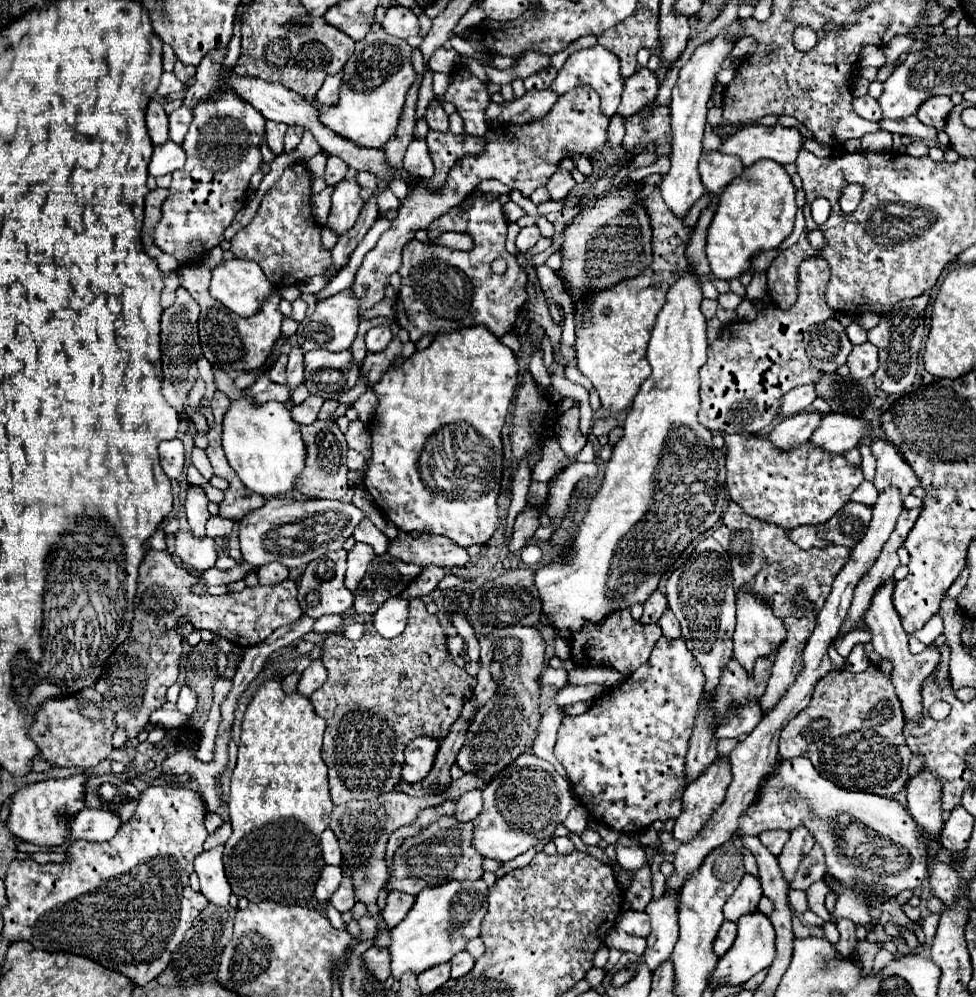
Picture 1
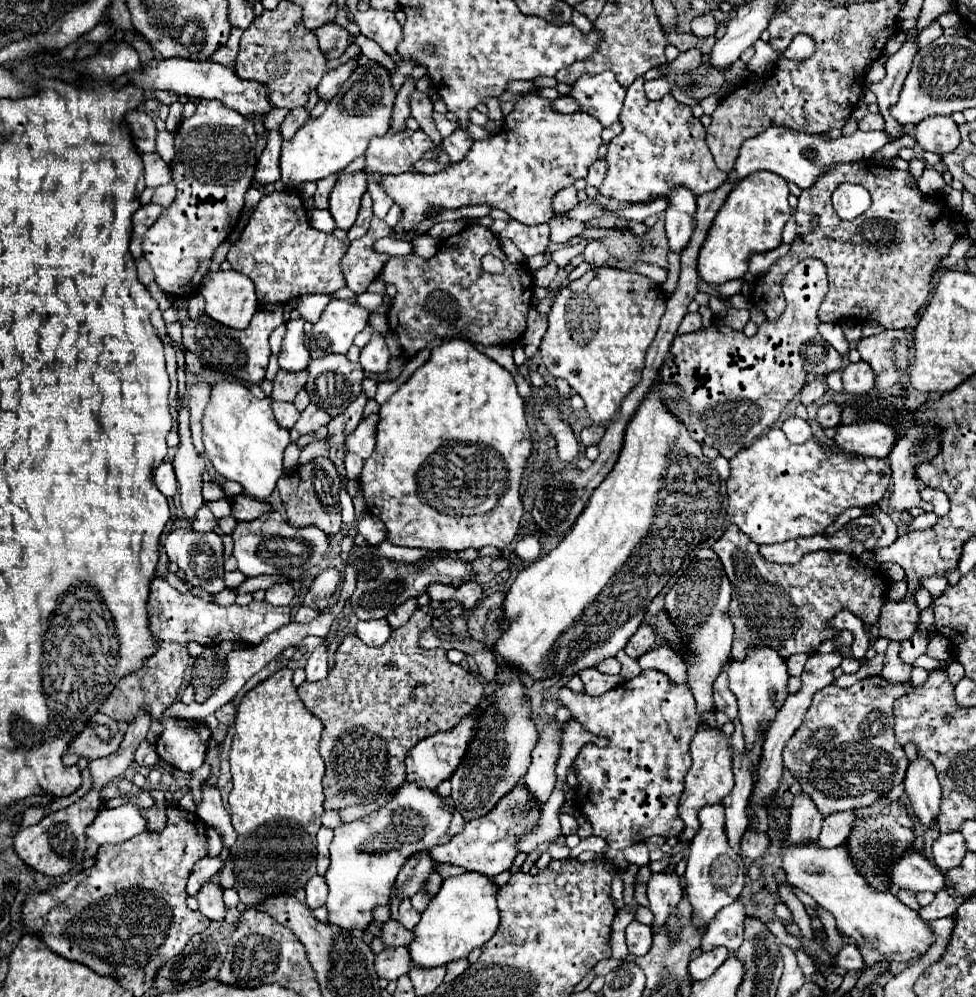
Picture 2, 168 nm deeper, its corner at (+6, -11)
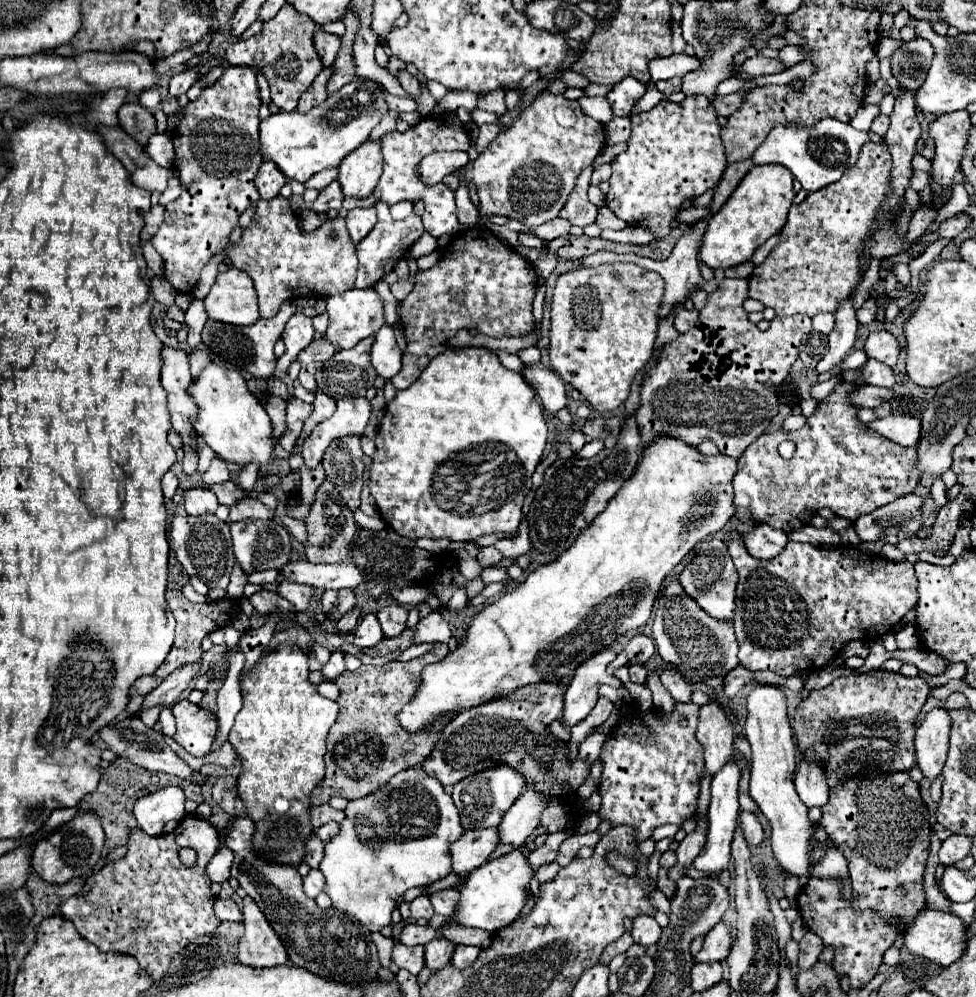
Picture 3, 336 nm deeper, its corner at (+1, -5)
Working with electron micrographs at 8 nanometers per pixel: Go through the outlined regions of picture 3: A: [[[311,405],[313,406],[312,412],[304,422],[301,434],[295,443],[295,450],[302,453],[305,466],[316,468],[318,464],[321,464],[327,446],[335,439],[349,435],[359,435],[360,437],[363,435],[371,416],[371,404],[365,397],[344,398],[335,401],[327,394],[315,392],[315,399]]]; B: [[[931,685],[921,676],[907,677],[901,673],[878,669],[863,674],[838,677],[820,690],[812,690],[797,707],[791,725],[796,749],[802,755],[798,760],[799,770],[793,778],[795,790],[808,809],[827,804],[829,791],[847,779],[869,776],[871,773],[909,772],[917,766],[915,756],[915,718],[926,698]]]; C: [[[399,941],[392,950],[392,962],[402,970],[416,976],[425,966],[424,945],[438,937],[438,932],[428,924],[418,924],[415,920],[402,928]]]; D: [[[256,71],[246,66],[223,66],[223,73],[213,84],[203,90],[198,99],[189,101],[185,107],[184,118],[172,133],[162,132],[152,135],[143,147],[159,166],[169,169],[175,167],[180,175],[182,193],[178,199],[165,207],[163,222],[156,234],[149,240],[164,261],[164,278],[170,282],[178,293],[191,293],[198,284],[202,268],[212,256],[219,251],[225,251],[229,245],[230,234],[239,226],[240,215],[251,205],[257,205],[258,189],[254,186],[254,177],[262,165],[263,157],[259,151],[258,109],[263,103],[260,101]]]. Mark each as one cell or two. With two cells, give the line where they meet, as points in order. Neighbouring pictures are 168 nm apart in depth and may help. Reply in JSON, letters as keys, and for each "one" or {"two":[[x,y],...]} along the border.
{"A":{"two":[[337,401],[333,413],[325,420],[322,420],[310,432],[300,444],[298,450]]},"B":{"two":[[802,760],[817,761],[819,763],[824,772],[829,790]]},"C":{"two":[[398,941],[408,946],[423,945]]},"D":{"two":[[171,133],[174,149],[173,166]]}}

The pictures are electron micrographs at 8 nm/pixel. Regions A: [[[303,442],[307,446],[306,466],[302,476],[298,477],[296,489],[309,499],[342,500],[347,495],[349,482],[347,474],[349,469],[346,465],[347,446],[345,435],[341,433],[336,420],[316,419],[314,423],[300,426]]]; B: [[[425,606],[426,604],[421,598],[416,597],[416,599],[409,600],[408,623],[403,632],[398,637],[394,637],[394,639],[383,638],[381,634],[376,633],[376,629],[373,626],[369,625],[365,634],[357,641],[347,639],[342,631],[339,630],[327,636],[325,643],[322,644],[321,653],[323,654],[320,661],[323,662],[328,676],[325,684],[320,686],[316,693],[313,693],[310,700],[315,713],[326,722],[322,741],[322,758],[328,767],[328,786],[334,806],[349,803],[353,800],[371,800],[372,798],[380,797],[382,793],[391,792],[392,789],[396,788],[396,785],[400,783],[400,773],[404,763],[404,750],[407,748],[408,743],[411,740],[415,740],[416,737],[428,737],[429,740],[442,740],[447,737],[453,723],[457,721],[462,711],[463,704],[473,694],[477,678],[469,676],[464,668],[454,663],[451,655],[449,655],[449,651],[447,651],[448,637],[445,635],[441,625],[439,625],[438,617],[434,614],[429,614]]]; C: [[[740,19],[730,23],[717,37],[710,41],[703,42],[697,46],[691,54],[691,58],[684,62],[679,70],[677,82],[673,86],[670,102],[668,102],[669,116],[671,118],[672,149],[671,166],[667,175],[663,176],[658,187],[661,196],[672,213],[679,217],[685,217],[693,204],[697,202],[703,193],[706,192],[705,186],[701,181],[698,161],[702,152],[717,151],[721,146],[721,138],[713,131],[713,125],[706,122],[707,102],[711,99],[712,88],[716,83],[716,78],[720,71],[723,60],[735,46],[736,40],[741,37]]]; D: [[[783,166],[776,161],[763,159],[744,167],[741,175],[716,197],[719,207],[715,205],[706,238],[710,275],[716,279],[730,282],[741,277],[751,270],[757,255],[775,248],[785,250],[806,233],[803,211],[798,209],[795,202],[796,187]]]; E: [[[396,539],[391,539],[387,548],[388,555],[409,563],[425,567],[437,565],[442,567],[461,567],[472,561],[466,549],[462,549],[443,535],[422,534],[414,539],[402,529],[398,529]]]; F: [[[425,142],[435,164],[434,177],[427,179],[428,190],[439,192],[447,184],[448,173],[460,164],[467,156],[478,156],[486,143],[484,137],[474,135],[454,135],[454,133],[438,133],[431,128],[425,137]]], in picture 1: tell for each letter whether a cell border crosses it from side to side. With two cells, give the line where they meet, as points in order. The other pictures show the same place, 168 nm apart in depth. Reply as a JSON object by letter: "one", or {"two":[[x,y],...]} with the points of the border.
{"A":"one","B":"one","C":{"two":[[706,122],[701,139],[702,151]]},"D":{"two":[[798,209],[795,212],[791,233],[779,247]]},"E":"one","F":"one"}

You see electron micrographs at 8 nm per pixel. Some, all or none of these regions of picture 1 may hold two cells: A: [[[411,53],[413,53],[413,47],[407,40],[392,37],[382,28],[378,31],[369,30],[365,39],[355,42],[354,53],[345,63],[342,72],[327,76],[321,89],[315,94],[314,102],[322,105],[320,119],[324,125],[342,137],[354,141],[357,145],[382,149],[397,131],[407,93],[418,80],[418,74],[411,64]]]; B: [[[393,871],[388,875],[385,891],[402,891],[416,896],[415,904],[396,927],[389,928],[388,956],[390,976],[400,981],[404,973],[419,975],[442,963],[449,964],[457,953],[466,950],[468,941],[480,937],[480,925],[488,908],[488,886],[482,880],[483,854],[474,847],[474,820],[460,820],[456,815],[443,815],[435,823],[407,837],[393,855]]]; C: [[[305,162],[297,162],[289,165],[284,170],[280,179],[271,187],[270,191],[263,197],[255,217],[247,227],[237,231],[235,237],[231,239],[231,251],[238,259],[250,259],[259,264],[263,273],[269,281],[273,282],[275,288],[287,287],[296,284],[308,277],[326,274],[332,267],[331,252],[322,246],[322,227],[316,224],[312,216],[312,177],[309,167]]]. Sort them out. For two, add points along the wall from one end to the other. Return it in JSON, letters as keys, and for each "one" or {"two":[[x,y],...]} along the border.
{"A":{"two":[[342,71],[337,102],[334,105],[322,108]]},"B":{"two":[[481,879],[478,878],[472,881],[451,879],[437,886],[423,888],[415,895]]},"C":"one"}

